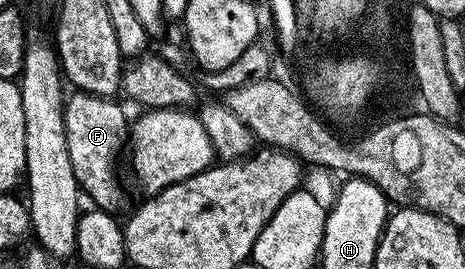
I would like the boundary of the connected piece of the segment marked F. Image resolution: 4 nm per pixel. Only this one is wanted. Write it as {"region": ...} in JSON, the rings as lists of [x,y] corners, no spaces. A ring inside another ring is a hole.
{"region":[[[72,92],[63,106],[65,119],[65,143],[69,143],[69,159],[73,163],[73,175],[77,175],[77,183],[84,194],[91,196],[90,204],[104,211],[115,211],[123,201],[123,185],[119,182],[119,173],[115,170],[115,160],[119,152],[124,152],[125,142],[129,137],[129,117],[123,114],[118,100],[109,97],[98,97],[92,93]]]}

